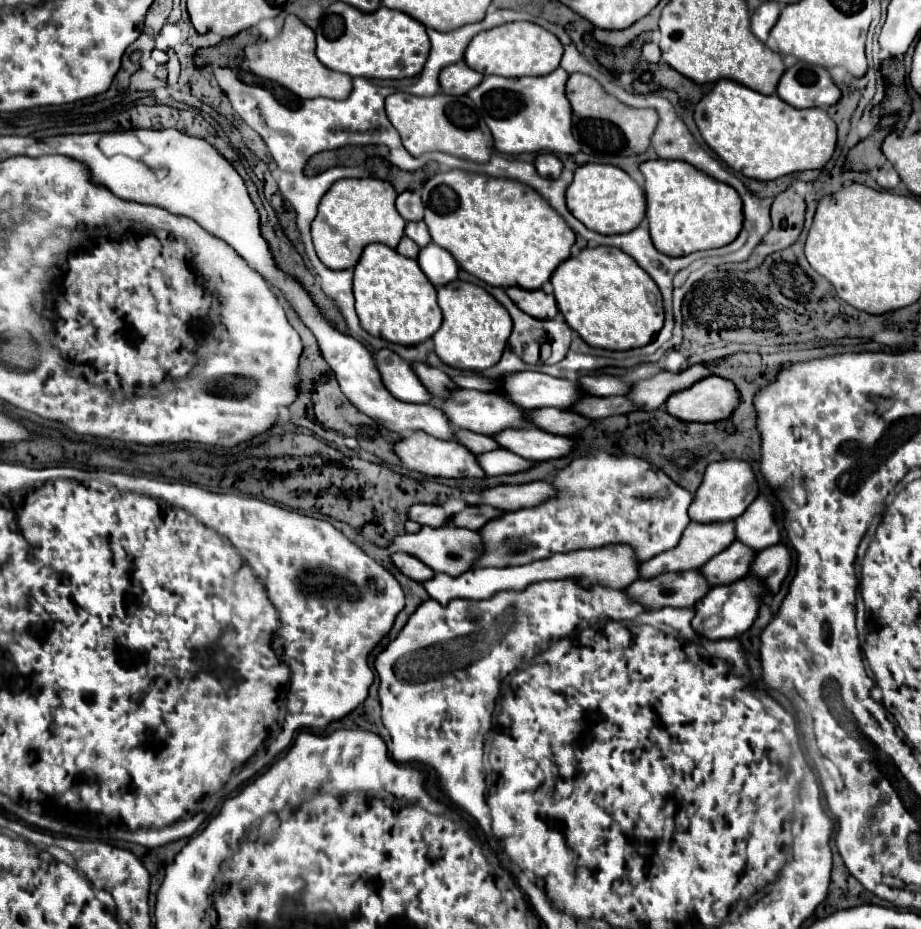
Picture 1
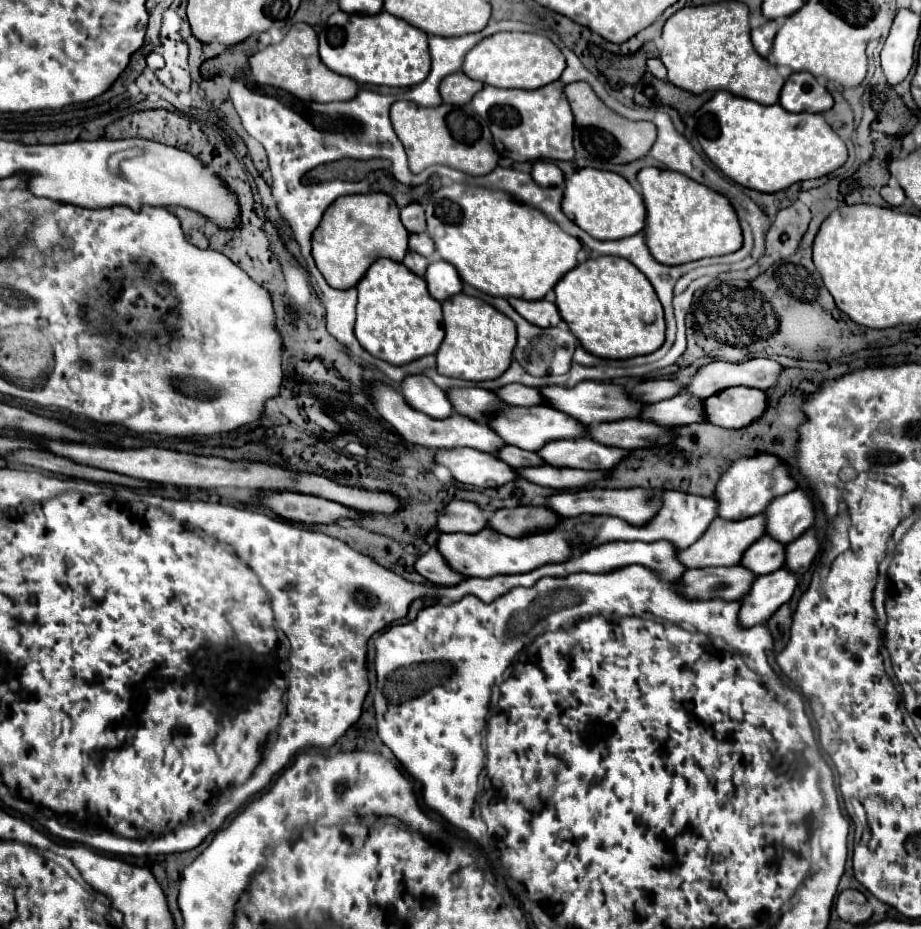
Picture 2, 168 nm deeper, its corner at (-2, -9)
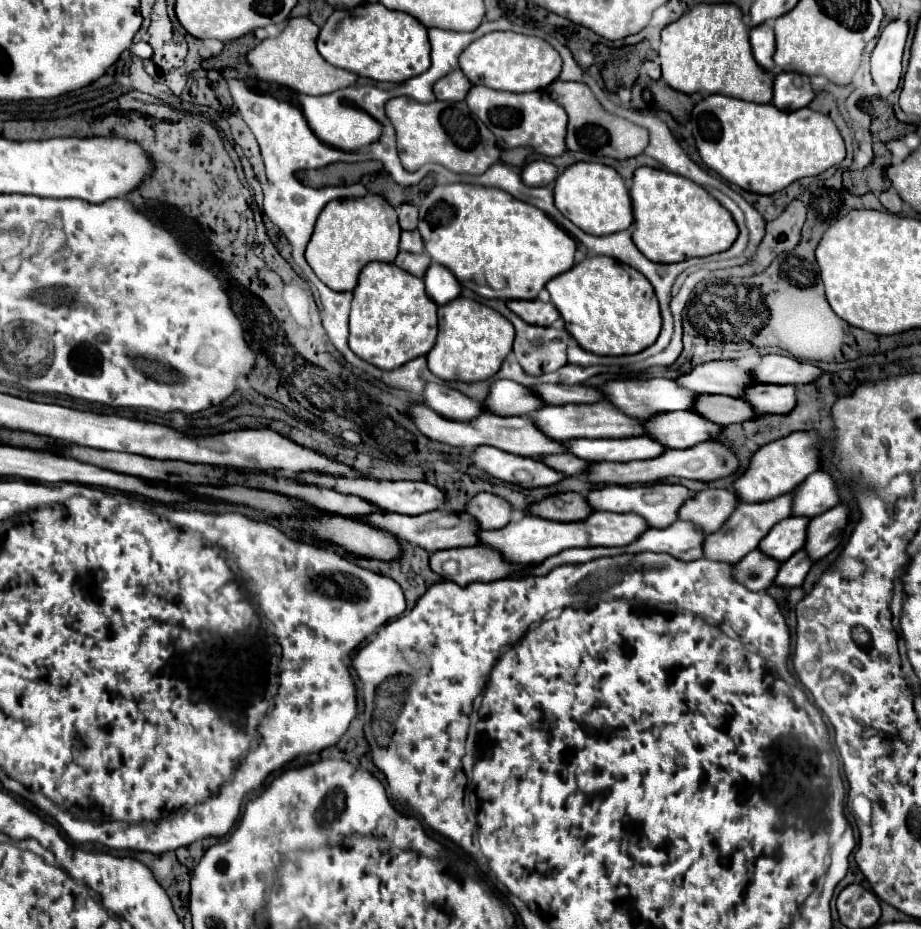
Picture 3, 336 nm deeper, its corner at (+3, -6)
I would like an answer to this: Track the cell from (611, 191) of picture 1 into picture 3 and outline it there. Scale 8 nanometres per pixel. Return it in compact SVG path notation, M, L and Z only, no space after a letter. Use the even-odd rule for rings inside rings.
M596 162L570 164L556 178L554 200L556 200L556 208L564 212L564 216L570 222L574 222L578 228L594 236L620 232L632 224L632 202L624 186L624 180L614 168L604 164L596 164Z

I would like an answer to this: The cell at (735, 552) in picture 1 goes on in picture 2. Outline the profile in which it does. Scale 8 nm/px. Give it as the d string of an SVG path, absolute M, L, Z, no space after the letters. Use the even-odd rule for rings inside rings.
M763 535L743 553L739 565L743 565L755 575L767 575L771 571L777 571L783 565L785 561L783 557L785 557L785 545Z

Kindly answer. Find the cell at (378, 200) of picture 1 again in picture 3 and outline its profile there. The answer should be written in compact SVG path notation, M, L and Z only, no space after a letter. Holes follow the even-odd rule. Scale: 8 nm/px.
M378 194L332 200L318 216L306 248L306 260L328 288L340 292L354 290L358 274L368 262L392 262L396 258L400 232L396 210Z

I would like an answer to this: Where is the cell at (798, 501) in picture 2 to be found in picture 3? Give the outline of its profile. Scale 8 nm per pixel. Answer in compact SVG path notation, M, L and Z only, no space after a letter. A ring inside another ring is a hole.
M828 470L810 474L794 490L794 516L818 516L840 502L840 490L834 476Z

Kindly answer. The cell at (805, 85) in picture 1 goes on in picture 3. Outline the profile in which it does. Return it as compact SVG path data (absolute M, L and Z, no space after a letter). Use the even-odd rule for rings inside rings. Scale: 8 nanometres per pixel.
M780 72L774 76L774 106L780 110L798 110L812 102L814 90L808 76L796 72Z

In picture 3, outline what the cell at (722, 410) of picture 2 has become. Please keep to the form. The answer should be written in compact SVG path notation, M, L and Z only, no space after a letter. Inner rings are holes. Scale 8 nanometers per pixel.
M754 384L746 388L746 400L756 414L788 414L796 406L796 386L786 384Z

